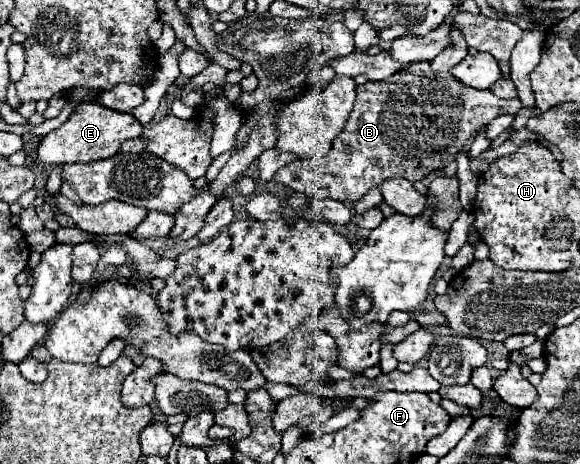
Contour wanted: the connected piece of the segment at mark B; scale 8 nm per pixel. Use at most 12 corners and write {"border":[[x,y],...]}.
{"border":[[412,62],[356,86],[330,152],[274,180],[354,204],[520,102]]}

